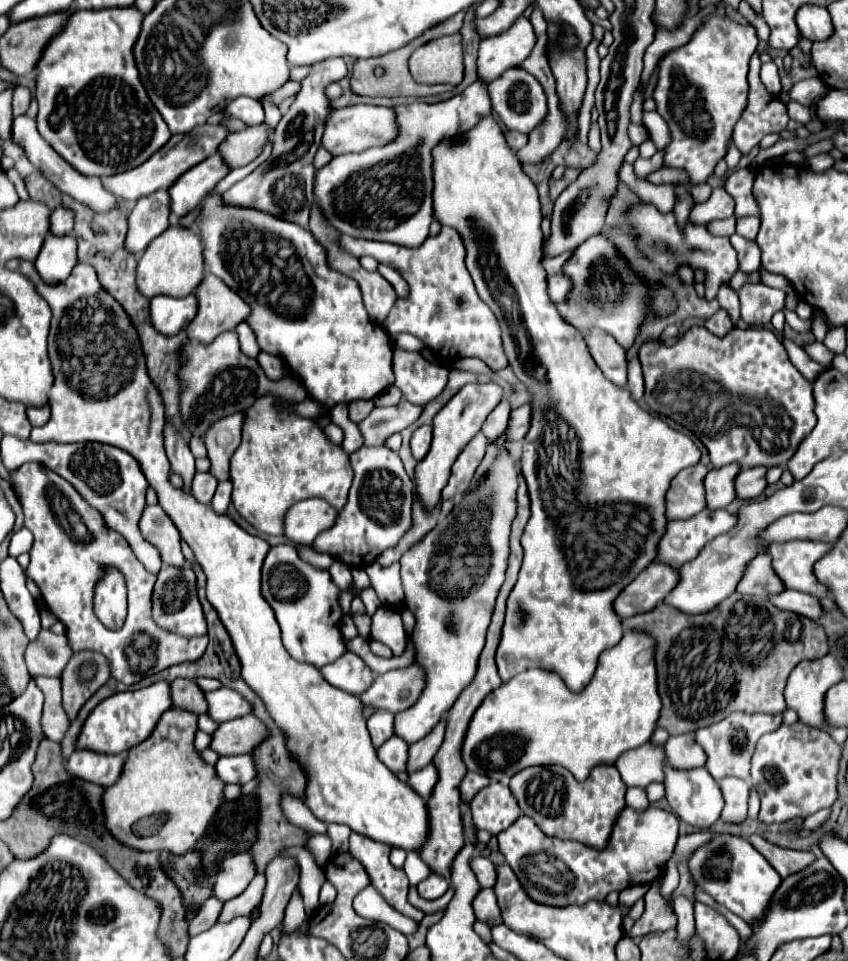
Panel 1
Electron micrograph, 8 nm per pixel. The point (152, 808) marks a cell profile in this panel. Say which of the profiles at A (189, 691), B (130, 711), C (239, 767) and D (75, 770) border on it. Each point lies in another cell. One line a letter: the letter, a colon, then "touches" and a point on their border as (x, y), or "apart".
A: touches (184, 709)
B: touches (149, 733)
C: touches (218, 777)
D: touches (119, 775)

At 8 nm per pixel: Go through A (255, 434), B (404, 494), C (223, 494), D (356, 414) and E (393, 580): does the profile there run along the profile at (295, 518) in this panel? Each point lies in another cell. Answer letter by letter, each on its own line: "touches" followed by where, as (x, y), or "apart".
A: touches (305, 499)
B: touches (326, 529)
C: apart
D: apart
E: apart

